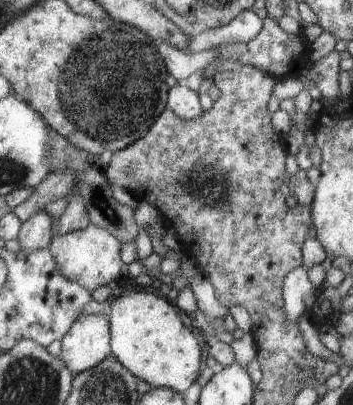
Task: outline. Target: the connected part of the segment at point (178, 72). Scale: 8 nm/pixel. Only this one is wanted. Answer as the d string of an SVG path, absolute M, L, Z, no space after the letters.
M168 43L161 44L158 48L158 54L165 60L167 67L170 68L171 76L179 82L185 82L193 73L198 70L204 70L217 53L215 49L208 49L199 53L189 53L175 48Z

